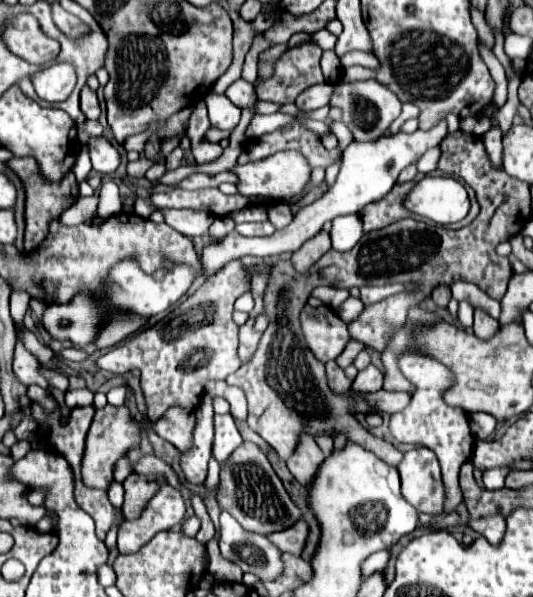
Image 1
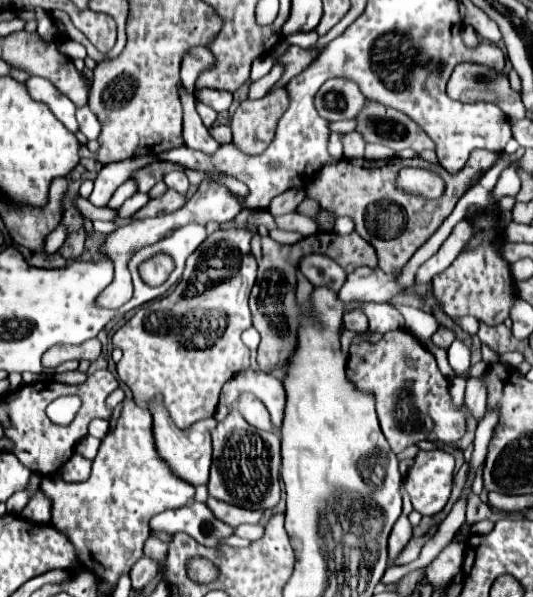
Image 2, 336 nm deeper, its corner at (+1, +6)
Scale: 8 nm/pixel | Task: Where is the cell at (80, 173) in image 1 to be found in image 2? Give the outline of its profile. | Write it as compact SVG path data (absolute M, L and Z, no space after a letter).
M59 225L59 227L47 237L47 241L45 241L45 253L47 253L47 255L55 253L55 251L63 245L63 241L65 241L65 229L63 229L63 225Z

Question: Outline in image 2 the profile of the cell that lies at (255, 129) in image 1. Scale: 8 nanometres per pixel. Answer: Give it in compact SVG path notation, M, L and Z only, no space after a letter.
M203 103L197 105L197 113L199 113L199 117L203 119L203 125L205 125L205 127L211 127L213 121L215 121L215 117L217 117L217 113L215 113L211 107L203 105Z

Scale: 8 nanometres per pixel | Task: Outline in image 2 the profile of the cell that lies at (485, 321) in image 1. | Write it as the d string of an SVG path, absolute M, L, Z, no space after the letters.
M471 379L467 381L467 391L465 391L465 407L467 411L477 419L477 423L483 419L485 415L485 401L487 401L487 391L485 391L485 385L479 379Z

